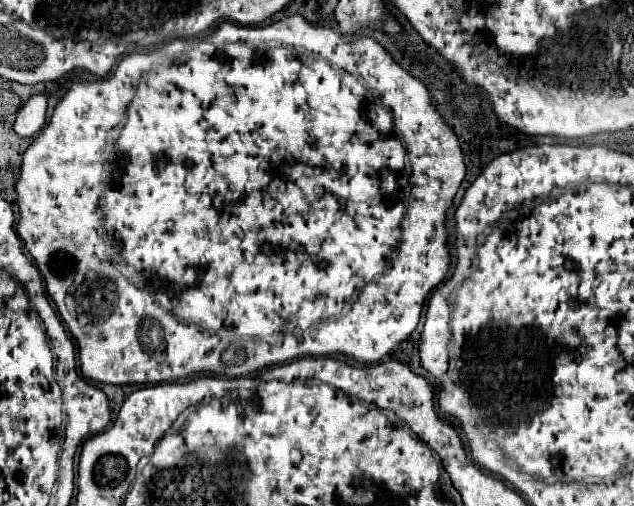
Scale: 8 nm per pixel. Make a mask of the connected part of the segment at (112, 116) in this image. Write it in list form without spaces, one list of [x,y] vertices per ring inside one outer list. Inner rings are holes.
[[[301,16],[289,18],[297,18],[301,26],[297,24],[295,30],[291,24],[287,24],[287,20],[265,25],[265,28],[243,27],[234,22],[223,22],[213,30],[213,34],[209,32],[205,37],[190,38],[189,41],[176,38],[151,53],[135,52],[127,55],[111,76],[93,82],[75,82],[71,90],[55,106],[55,112],[47,128],[41,130],[39,138],[23,154],[21,178],[17,182],[17,204],[21,210],[17,234],[23,240],[23,248],[37,262],[35,266],[39,268],[45,280],[47,294],[57,304],[63,322],[67,322],[67,328],[77,342],[81,372],[85,378],[105,384],[163,384],[199,372],[221,373],[221,376],[227,378],[237,378],[263,370],[265,366],[283,364],[287,360],[303,356],[335,354],[355,358],[363,364],[379,362],[387,352],[391,352],[397,344],[411,336],[411,332],[419,324],[427,294],[445,280],[451,264],[451,254],[447,248],[449,232],[445,228],[445,214],[451,208],[453,198],[465,178],[463,154],[455,132],[441,120],[441,116],[431,106],[427,88],[409,72],[405,72],[373,38],[357,38],[353,42],[345,40],[329,26],[313,26],[305,22]],[[393,120],[395,132],[405,142],[405,149],[400,144],[394,144],[397,147],[393,148],[393,136],[397,136],[393,132]],[[405,150],[412,170],[409,204],[405,202],[409,196],[409,180],[403,180],[403,172],[397,172],[405,167]],[[105,246],[121,246],[123,262],[133,266],[141,274],[141,280],[145,284],[153,286],[157,302],[153,300],[147,286],[137,286],[129,282],[115,268],[115,264],[111,264],[111,260],[105,260]]]

